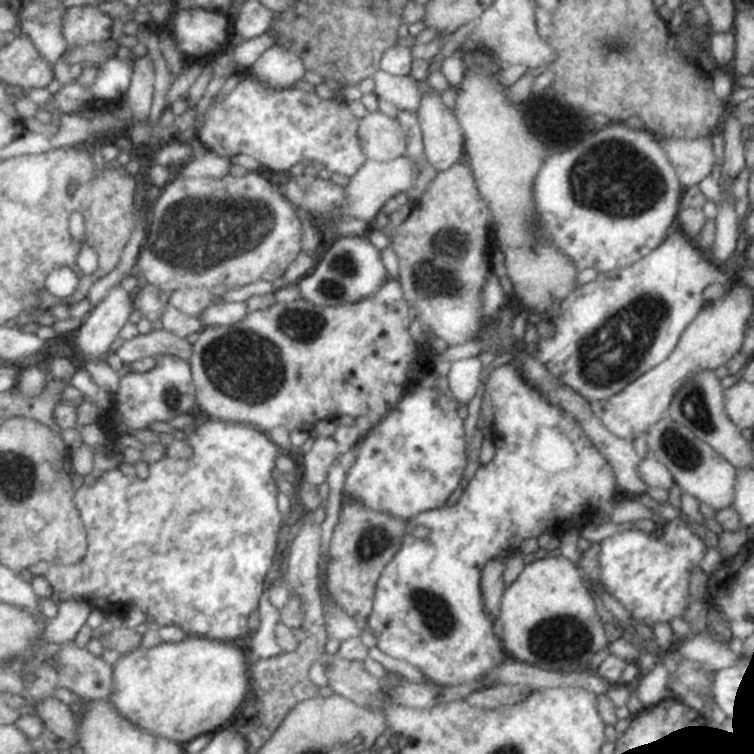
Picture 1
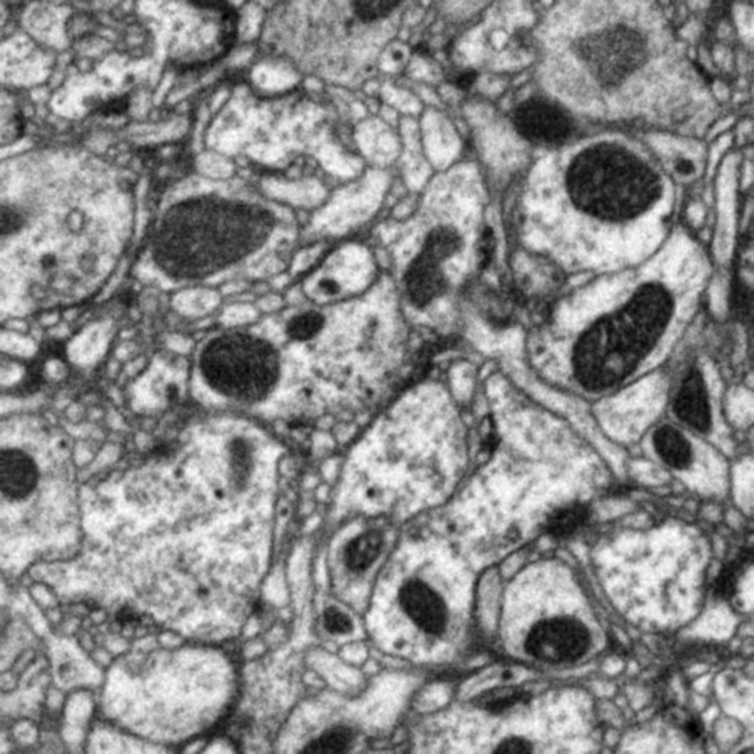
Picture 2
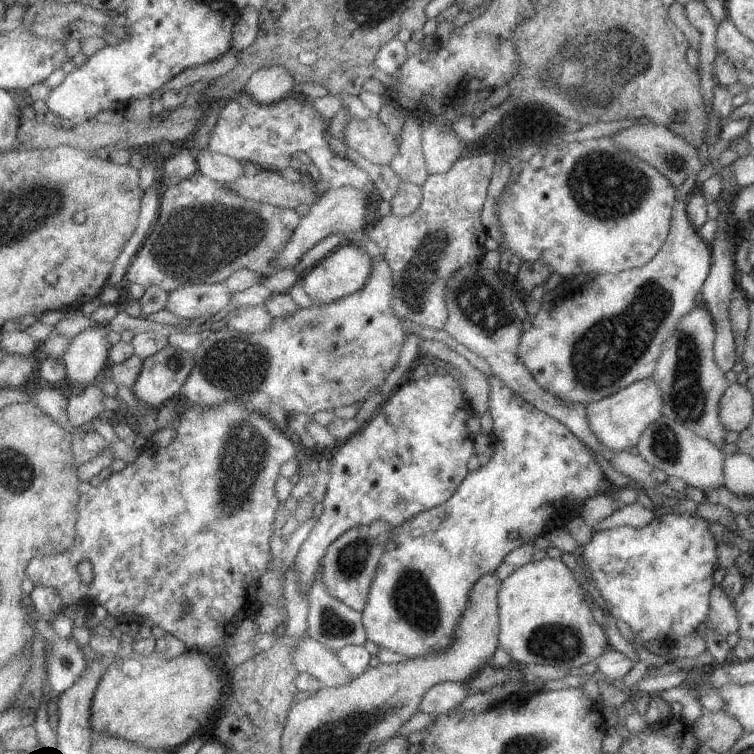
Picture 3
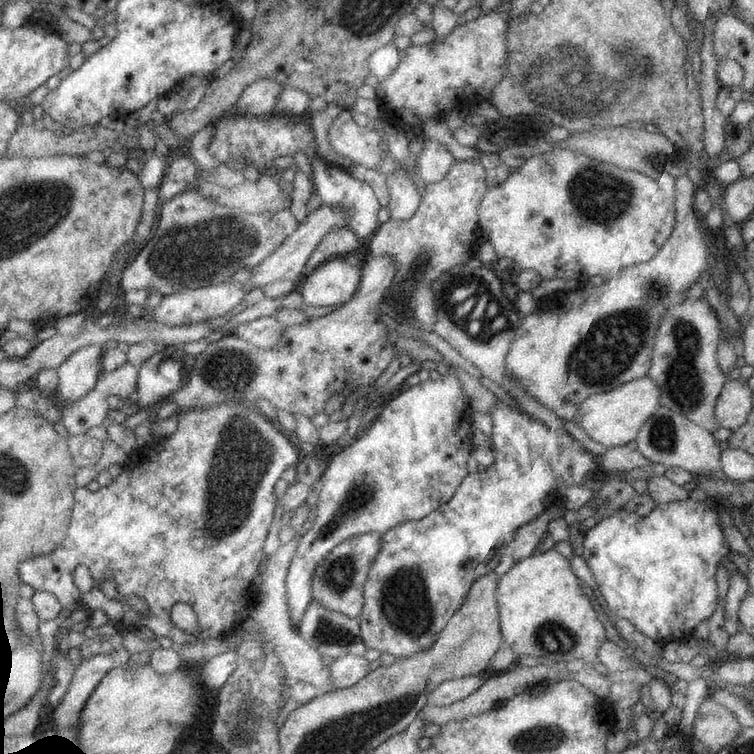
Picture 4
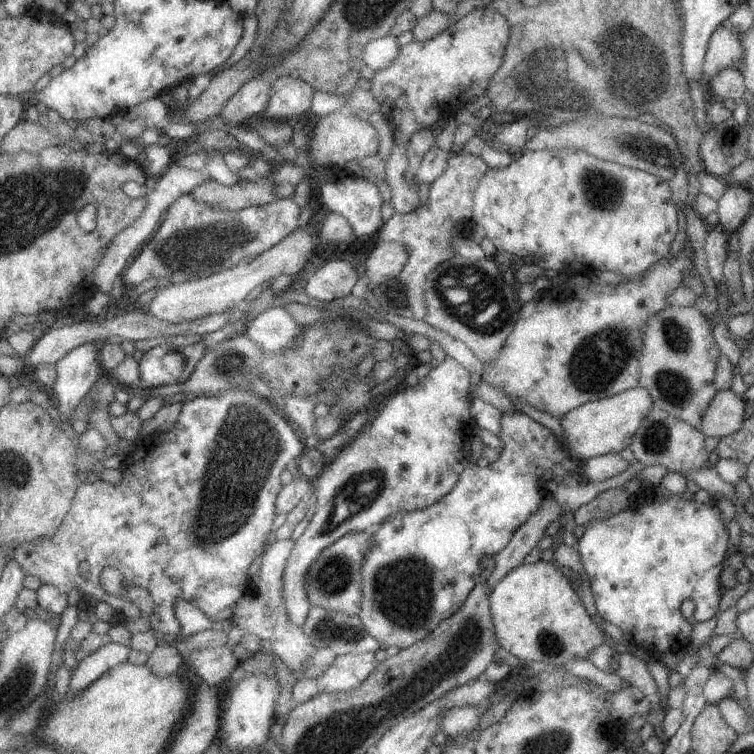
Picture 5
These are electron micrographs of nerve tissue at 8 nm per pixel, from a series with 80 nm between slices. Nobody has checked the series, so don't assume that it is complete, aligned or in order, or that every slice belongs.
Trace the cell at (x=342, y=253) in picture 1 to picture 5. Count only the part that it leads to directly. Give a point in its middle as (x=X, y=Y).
(x=337, y=279)

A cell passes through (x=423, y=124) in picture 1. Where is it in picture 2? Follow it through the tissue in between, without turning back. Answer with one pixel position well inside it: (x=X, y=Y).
(x=443, y=146)

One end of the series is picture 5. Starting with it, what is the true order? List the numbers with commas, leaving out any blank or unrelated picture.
5, 4, 3, 2, 1

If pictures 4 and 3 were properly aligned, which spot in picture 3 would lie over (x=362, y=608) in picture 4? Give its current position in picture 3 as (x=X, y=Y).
(x=365, y=602)

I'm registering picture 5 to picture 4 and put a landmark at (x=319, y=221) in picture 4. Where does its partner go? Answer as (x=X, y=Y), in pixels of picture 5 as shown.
(x=322, y=215)

